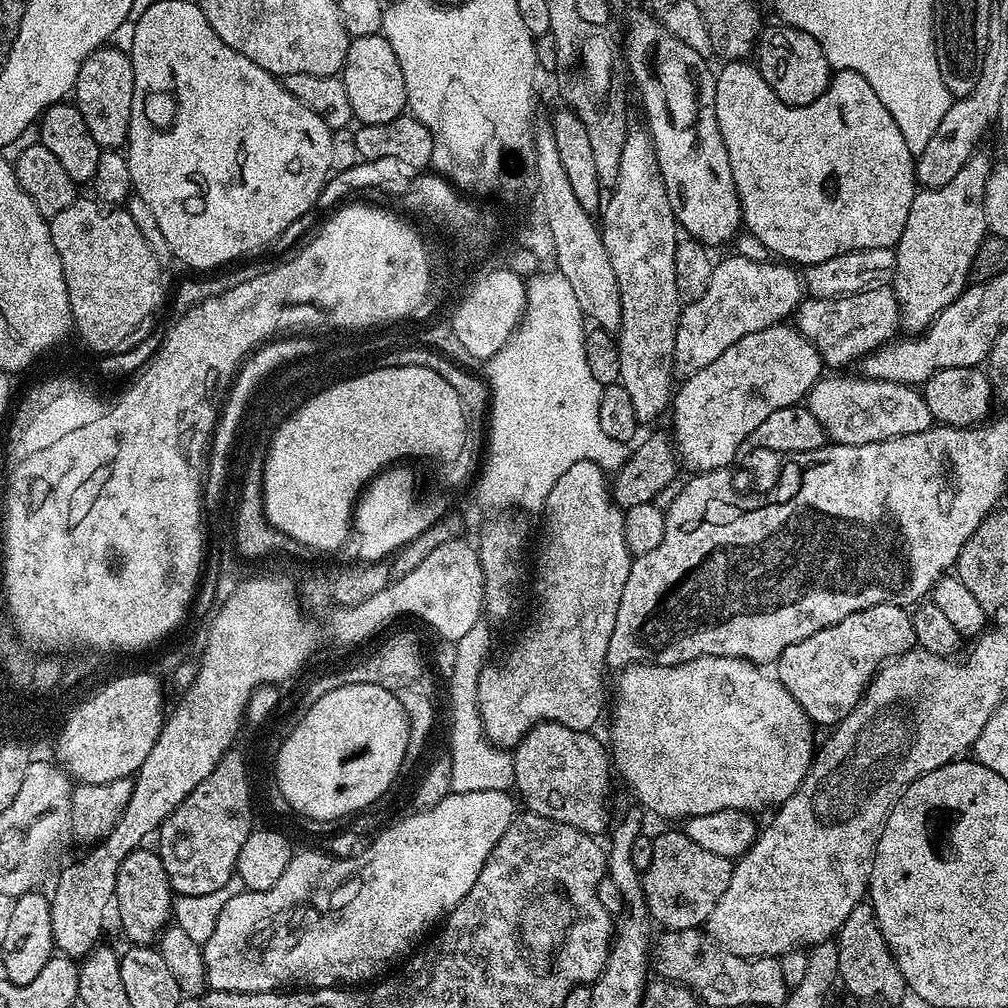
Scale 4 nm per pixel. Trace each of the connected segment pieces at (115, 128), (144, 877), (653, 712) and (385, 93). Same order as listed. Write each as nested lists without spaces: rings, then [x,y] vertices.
[[[111,46],[91,52],[82,62],[82,70],[78,70],[74,103],[100,149],[116,150],[127,141],[133,102],[134,70],[131,55]]]
[[[141,846],[134,849],[122,862],[116,875],[114,912],[120,919],[120,928],[136,946],[148,946],[160,936],[174,916],[172,883],[162,866],[159,851]]]
[[[699,656],[687,660],[684,664],[658,664],[655,662],[633,662],[619,673],[616,680],[616,705],[612,708],[612,744],[610,743],[610,760],[620,771],[620,776],[632,787],[636,795],[635,803],[641,809],[653,812],[664,820],[687,821],[689,816],[701,816],[713,813],[714,810],[727,808],[769,808],[775,810],[787,802],[800,788],[800,783],[812,765],[812,758],[817,751],[817,741],[812,741],[814,725],[808,715],[798,706],[798,702],[782,686],[771,671],[765,670],[761,665],[750,660],[734,658],[733,656]]]
[[[383,34],[358,36],[349,43],[342,79],[350,98],[352,115],[360,124],[381,124],[405,115],[408,107],[406,78],[398,66],[398,54]]]

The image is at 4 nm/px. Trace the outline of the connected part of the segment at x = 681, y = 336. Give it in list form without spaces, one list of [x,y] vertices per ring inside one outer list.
[[[730,256],[713,267],[706,294],[685,303],[680,313],[675,353],[679,371],[681,368],[688,374],[694,365],[696,368],[710,366],[718,354],[726,354],[726,350],[746,334],[771,328],[795,313],[806,296],[803,275],[791,265],[772,263],[776,264],[760,263],[746,256]]]

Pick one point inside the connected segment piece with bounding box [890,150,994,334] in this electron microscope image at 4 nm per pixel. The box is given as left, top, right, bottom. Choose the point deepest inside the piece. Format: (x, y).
(946, 226)

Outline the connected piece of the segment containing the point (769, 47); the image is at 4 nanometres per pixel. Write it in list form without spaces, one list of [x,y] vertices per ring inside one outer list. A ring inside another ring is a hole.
[[[776,22],[773,28],[765,27],[758,39],[759,54],[758,67],[762,78],[782,102],[806,106],[818,99],[829,86],[830,65],[826,54],[822,54],[822,46],[802,30],[790,28],[783,22]]]

